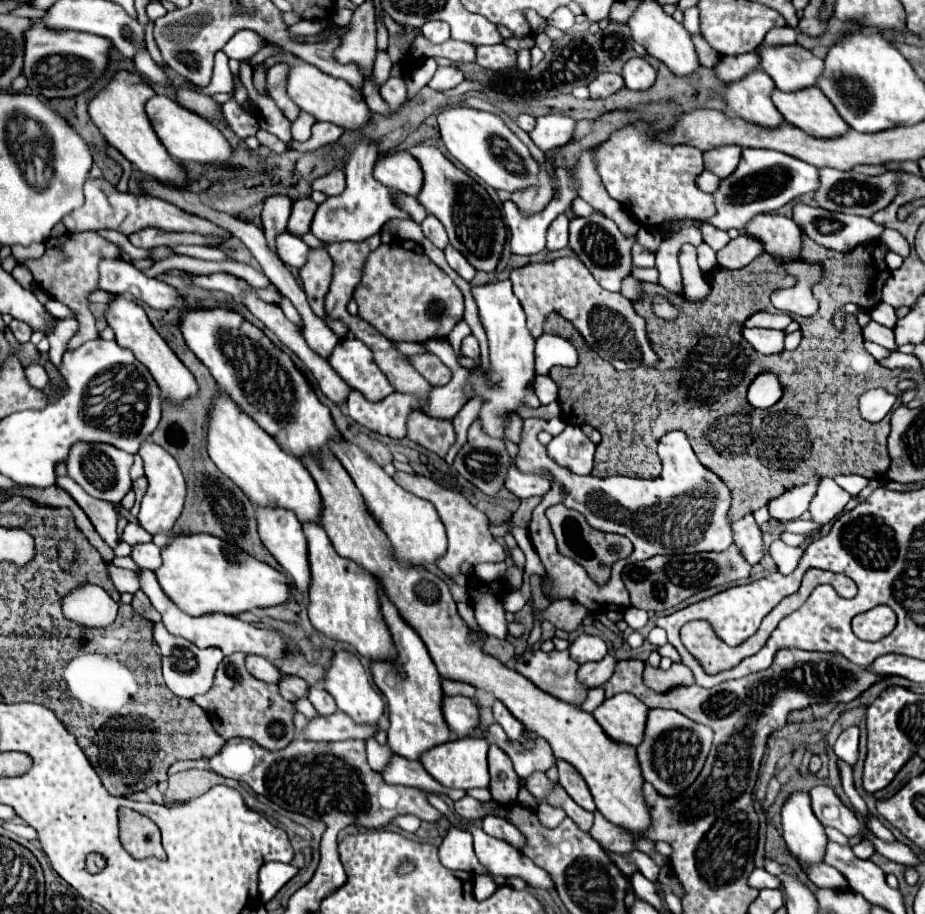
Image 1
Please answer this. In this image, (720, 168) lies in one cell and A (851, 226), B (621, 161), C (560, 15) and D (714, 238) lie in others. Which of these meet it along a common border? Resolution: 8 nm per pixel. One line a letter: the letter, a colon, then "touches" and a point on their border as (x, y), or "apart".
A: apart
B: touches (703, 161)
C: apart
D: apart

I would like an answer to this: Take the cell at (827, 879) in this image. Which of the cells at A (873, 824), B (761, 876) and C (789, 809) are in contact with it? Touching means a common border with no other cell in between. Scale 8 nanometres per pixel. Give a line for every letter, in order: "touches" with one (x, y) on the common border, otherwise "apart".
A: apart
B: apart
C: touches (812, 864)

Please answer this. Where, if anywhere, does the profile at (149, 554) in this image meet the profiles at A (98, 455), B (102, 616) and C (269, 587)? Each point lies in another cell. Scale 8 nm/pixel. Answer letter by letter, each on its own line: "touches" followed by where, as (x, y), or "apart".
A: apart
B: apart
C: touches (162, 560)

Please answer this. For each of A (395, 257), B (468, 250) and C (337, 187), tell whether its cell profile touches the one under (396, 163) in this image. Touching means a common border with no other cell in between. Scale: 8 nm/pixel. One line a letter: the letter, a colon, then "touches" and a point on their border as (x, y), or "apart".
A: apart
B: touches (419, 168)
C: apart

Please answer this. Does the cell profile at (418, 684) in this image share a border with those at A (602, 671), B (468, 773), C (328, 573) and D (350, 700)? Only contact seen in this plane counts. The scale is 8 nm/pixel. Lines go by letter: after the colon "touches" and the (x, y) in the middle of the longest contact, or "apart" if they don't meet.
A: apart
B: touches (434, 746)
C: touches (387, 628)
D: touches (379, 692)

